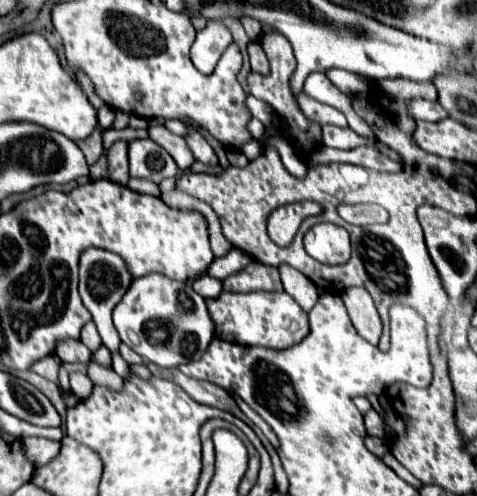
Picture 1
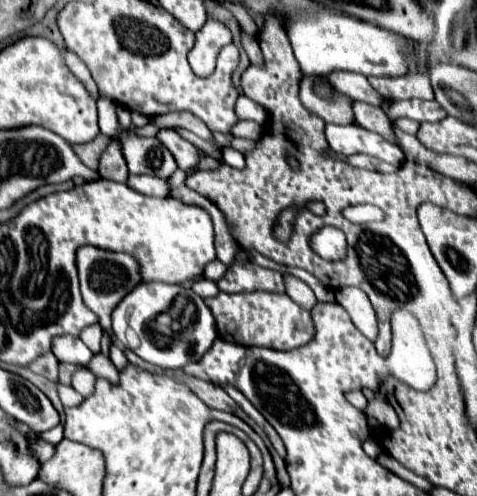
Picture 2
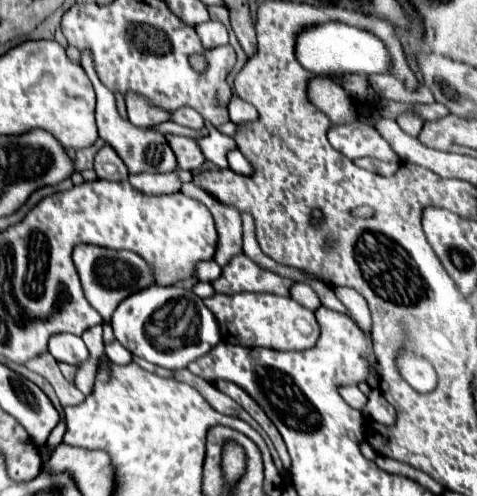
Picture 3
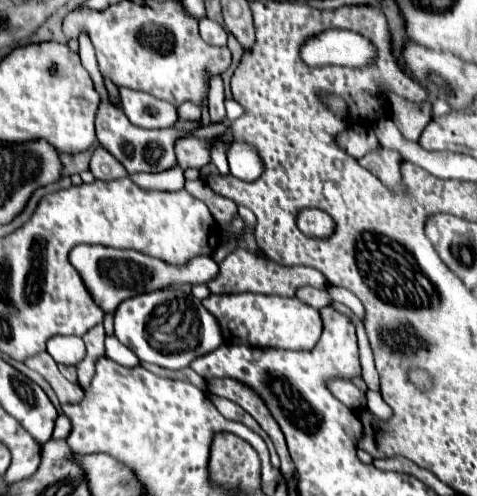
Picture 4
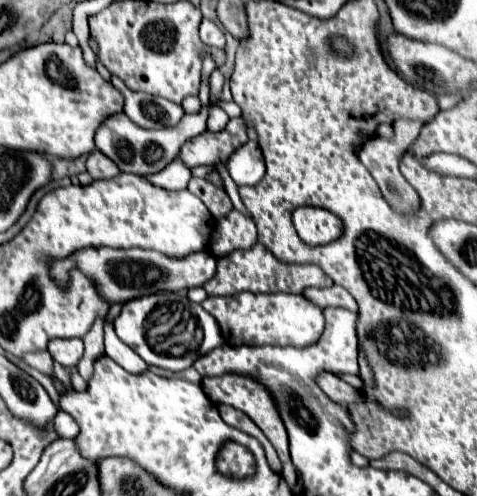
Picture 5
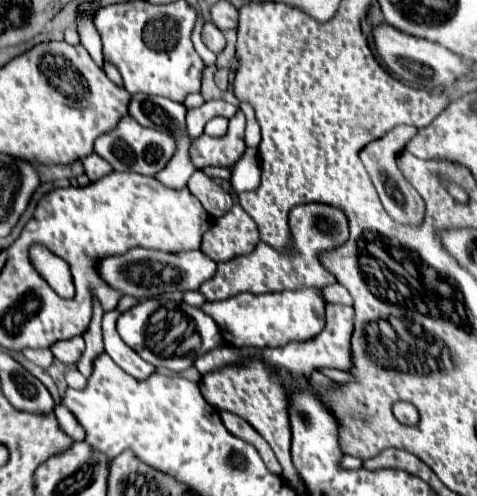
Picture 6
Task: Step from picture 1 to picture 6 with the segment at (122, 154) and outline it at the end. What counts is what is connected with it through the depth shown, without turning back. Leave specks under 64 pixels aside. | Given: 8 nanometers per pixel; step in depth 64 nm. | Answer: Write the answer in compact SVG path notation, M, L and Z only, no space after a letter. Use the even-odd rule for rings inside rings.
M90 154L88 158L82 160L82 164L84 164L84 172L90 178L90 182L96 182L108 172L112 172L112 166L106 160L102 160L98 154Z

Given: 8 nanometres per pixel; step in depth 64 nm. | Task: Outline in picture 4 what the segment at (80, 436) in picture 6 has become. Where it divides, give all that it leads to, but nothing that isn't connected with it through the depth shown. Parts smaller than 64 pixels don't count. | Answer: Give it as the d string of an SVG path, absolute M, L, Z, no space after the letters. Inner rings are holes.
M60 414L60 416L56 418L56 426L54 426L54 438L66 438L70 430L72 430L72 424L68 422L68 416Z

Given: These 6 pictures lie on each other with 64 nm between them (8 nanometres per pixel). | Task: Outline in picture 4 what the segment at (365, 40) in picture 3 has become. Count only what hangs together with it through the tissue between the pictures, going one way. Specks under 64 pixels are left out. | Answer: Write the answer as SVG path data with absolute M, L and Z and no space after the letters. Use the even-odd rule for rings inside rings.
M326 30L320 36L308 40L302 48L302 60L308 66L368 66L376 56L374 46L364 36L348 30Z

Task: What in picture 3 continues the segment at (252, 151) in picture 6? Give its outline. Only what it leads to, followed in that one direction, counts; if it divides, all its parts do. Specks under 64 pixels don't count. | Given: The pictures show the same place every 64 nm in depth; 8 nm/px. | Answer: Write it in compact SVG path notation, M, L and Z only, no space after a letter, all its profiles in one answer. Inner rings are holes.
M238 148L231 150L227 154L227 160L232 172L236 172L236 174L244 174L244 176L254 174L254 168L250 166L250 160L246 160Z

